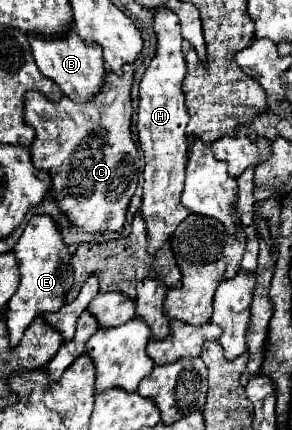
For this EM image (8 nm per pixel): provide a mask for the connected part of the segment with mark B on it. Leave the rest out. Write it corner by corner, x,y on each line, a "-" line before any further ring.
68,31
62,37
54,37
54,39
44,39
40,35
28,35
28,39
30,39
30,45
32,45
32,55
36,59
38,69
48,79
52,79
56,85
60,85
62,93
68,99
72,99
76,103
84,103
86,99
94,99
94,95
98,95
102,91
106,65
104,65
100,47
94,47
94,45
88,47
72,31

